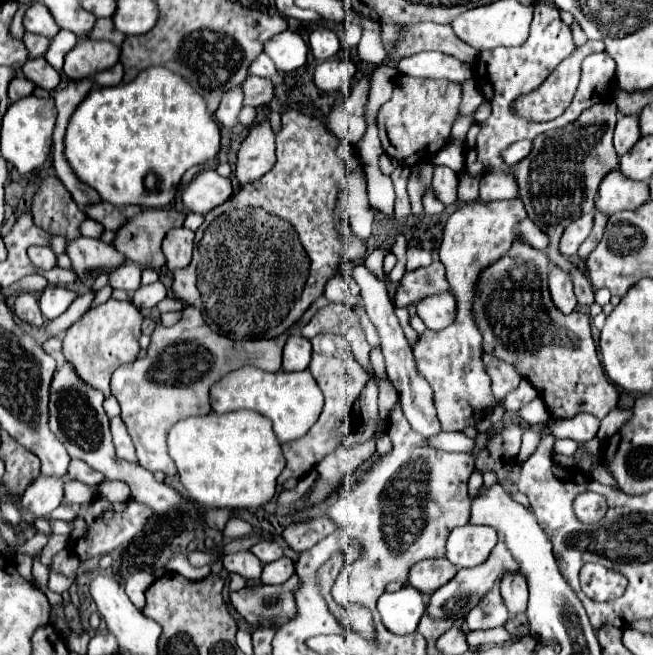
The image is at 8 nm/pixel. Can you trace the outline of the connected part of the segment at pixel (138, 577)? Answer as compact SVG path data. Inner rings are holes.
M139 571L135 575L131 575L125 583L125 593L129 595L129 599L133 601L133 605L137 609L143 609L145 607L145 591L147 587L153 583L153 575L151 573L145 573L145 571Z

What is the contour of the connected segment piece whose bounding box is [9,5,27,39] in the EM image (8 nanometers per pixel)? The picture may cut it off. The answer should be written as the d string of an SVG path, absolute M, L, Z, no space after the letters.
M21 5L19 7L19 11L15 13L15 17L13 17L13 21L11 21L11 33L13 33L13 37L17 37L17 39L21 39L23 37L23 33L25 33L25 29L23 29L23 13L25 13L25 9L27 9L27 5Z

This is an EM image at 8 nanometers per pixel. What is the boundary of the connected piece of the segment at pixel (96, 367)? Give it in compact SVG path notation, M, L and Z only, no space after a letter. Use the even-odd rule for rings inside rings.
M109 299L103 305L89 309L75 325L71 325L63 337L63 357L73 365L75 373L93 389L99 389L105 397L111 395L109 379L111 373L123 365L137 359L139 337L141 337L143 315L131 301Z

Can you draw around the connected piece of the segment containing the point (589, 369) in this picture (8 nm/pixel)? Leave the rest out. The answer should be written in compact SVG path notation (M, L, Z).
M515 239L509 253L495 261L481 273L473 299L473 319L477 329L483 335L483 353L489 353L505 363L511 363L521 377L525 377L539 391L547 403L553 417L573 417L577 413L593 413L597 419L603 419L619 401L619 391L609 383L591 337L589 315L573 311L563 315L551 299L547 287L547 275L551 261L547 253L533 249L531 245Z

